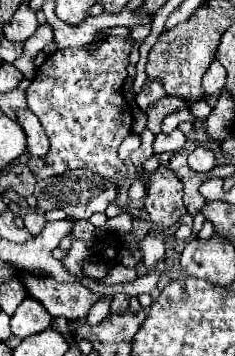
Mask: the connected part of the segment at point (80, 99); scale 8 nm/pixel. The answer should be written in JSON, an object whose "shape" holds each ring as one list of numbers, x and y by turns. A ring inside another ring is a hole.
{"shape":[[106,37,86,47,54,51,38,67,34,81,26,89,26,101,48,133,50,151,44,157,28,159,26,165,36,179,82,167,106,177,114,185,124,179,126,165,116,153,122,139,132,131,132,113,122,95,132,47,132,37]]}

